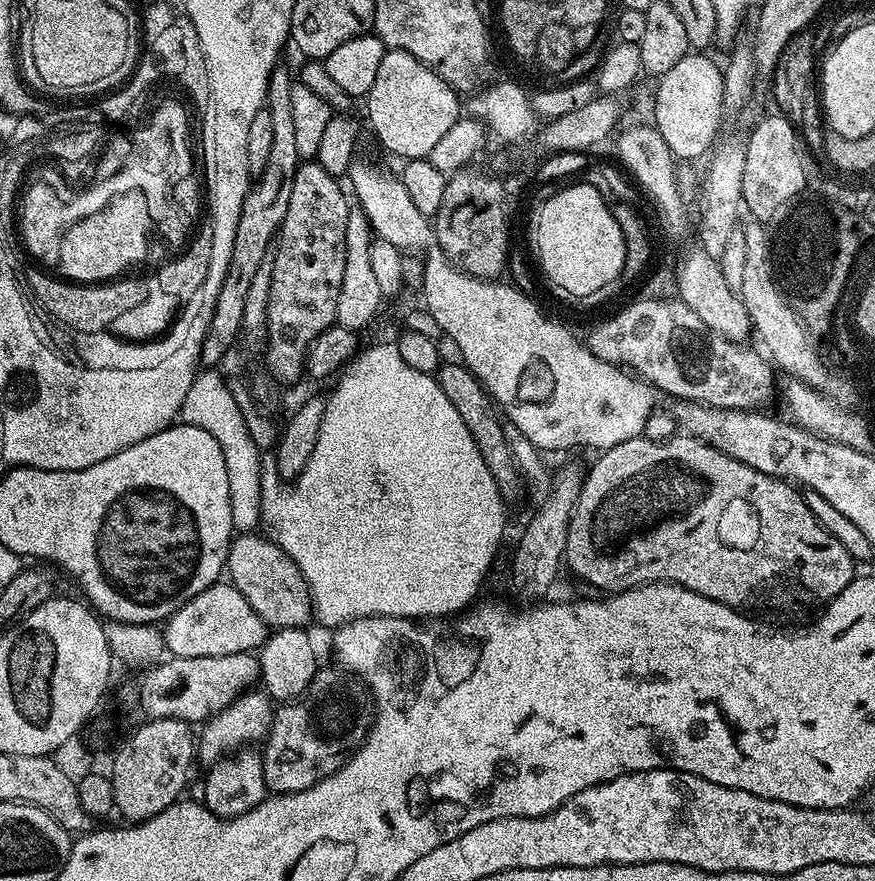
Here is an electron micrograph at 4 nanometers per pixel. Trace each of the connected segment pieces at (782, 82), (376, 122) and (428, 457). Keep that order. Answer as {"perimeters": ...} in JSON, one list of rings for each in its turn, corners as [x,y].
{"perimeters":[[[[805,30],[797,36],[792,36],[788,45],[782,50],[778,58],[776,68],[772,71],[770,83],[772,83],[772,96],[776,99],[779,115],[785,116],[793,126],[802,141],[803,147],[809,153],[814,153],[820,148],[820,135],[817,131],[822,124],[822,92],[818,87],[818,56],[812,53],[812,36],[811,31]]],[[[388,50],[366,97],[368,120],[386,151],[404,156],[405,161],[419,160],[430,156],[434,146],[462,116],[460,100],[457,92],[421,60],[408,52]]],[[[395,343],[376,344],[363,352],[364,349],[339,373],[340,381],[337,382],[336,389],[330,394],[327,393],[322,426],[318,430],[318,442],[314,446],[314,454],[310,454],[310,462],[306,462],[306,470],[302,470],[300,477],[291,486],[284,487],[280,475],[276,472],[275,463],[264,462],[260,465],[260,524],[268,527],[267,535],[298,566],[312,595],[315,619],[321,620],[328,630],[335,630],[343,624],[367,616],[401,616],[407,620],[420,620],[448,618],[467,609],[477,599],[476,591],[479,590],[484,575],[491,570],[492,559],[495,558],[496,551],[500,548],[500,539],[504,536],[505,496],[501,494],[498,482],[483,461],[470,430],[466,428],[466,422],[439,388],[437,377],[427,376],[411,366],[406,366]]]]}

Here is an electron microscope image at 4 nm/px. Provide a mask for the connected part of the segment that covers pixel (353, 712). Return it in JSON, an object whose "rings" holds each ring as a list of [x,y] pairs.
{"rings":[[[317,667],[307,694],[298,700],[281,703],[272,713],[272,725],[262,744],[264,758],[262,774],[269,793],[301,792],[322,782],[322,778],[326,778],[344,767],[349,756],[368,737],[368,729],[371,728],[374,719],[374,705],[368,689],[355,676],[345,672],[343,668],[331,667]]]}

